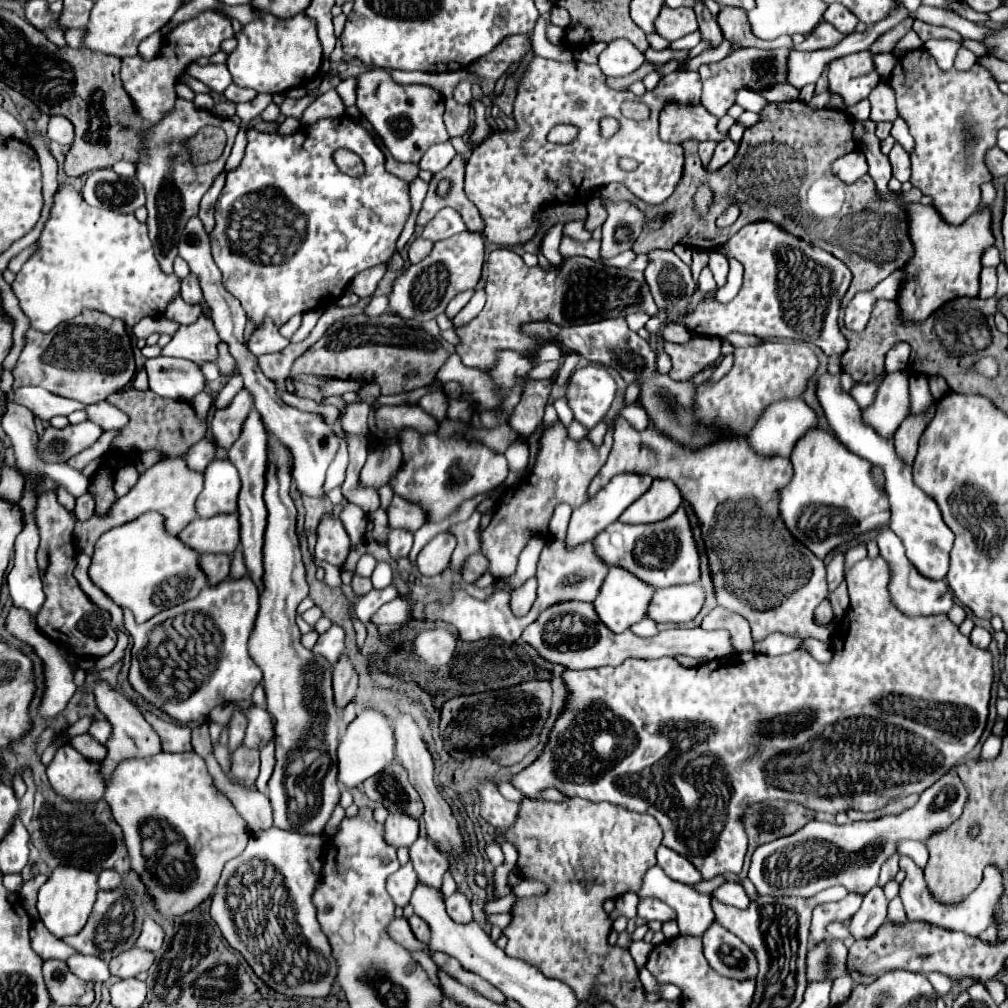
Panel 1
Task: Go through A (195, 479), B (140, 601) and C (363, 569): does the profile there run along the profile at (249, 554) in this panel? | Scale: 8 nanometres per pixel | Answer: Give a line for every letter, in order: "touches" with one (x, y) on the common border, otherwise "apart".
A: apart
B: apart
C: apart

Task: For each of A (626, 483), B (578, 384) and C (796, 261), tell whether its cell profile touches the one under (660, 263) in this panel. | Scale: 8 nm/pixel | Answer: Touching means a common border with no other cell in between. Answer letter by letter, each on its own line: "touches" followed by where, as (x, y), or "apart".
A: apart
B: apart
C: touches (685, 324)

